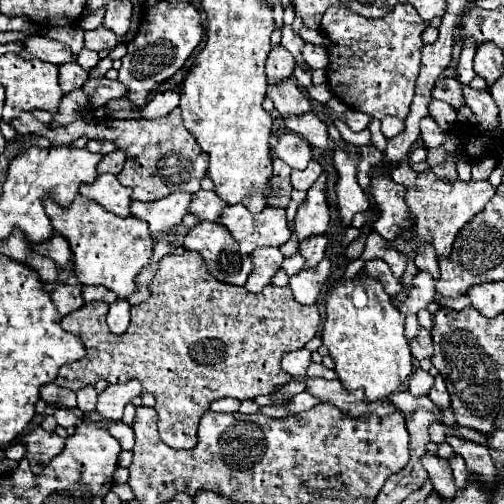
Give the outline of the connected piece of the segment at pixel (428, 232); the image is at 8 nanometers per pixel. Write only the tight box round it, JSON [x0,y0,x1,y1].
[387,172,495,306]

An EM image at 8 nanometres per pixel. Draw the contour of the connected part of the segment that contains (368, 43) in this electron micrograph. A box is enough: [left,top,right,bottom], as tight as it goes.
[321,4,423,120]

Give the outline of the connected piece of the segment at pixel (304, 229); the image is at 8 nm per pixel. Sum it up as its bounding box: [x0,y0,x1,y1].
[293,176,331,242]

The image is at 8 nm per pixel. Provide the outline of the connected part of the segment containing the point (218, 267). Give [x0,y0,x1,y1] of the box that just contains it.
[183,222,253,286]

